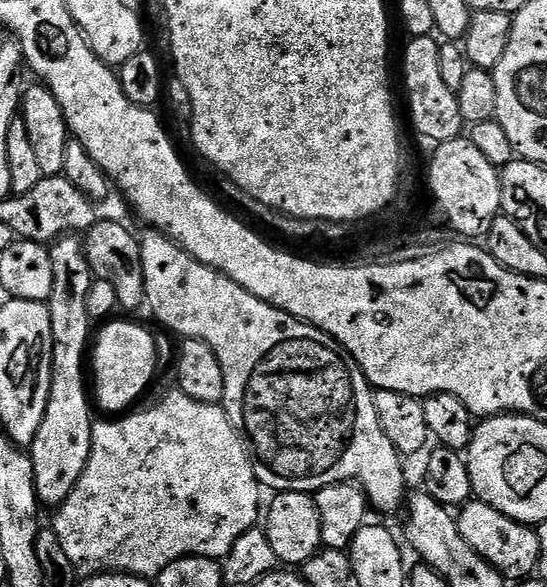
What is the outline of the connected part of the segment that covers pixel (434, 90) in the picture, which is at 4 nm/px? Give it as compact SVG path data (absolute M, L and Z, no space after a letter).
M433 36L407 40L402 73L406 76L406 97L410 100L410 117L414 120L415 131L433 143L441 143L463 136L464 122L457 92L449 89L440 75L440 45L434 40Z

